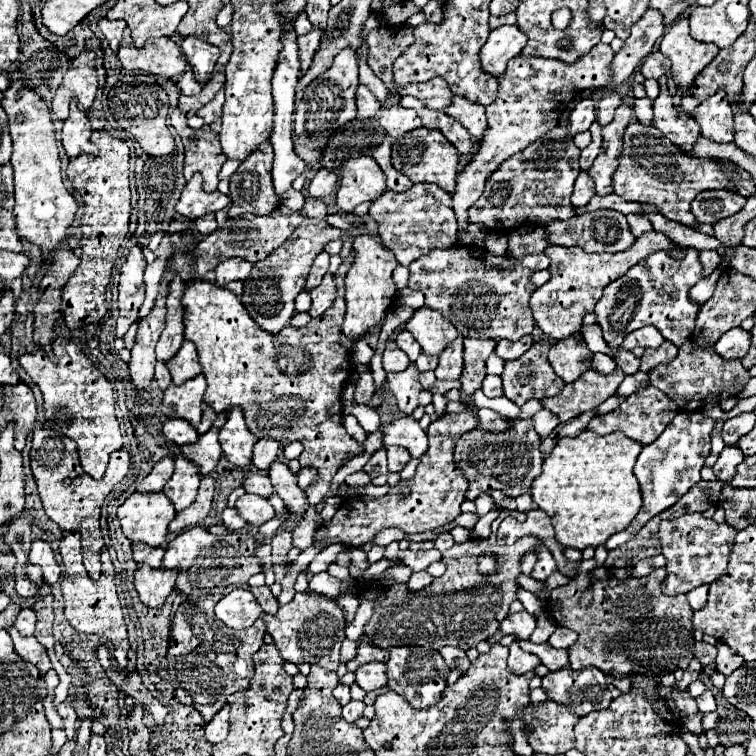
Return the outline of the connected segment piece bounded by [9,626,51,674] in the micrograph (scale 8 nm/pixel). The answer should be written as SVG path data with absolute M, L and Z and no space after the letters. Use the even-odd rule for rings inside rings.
M13 626L9 628L9 634L11 634L11 640L13 640L13 644L15 644L15 652L17 652L23 660L35 664L43 674L51 670L49 656L47 656L47 652L45 652L45 648L35 640L35 636L25 638L25 636L21 636Z

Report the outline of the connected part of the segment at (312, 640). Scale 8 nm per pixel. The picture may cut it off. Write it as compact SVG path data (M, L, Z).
M299 592L289 604L279 606L275 616L265 616L265 622L283 660L293 664L319 664L325 670L335 670L339 666L339 648L345 640L345 616L335 600L313 592Z

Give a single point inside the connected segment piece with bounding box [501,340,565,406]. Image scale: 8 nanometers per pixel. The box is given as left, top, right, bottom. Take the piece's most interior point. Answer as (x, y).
(530, 376)

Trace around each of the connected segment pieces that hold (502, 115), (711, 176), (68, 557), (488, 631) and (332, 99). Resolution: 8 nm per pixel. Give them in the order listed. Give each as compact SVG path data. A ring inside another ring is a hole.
M599 44L597 48L593 48L593 52L585 54L575 64L561 64L561 60L527 58L527 56L517 56L509 60L507 70L497 78L499 80L497 98L485 108L487 130L479 142L479 150L457 176L453 208L459 228L465 228L469 224L467 210L481 196L487 178L495 172L495 168L501 162L521 152L521 148L527 148L531 142L535 142L551 128L555 128L559 124L561 112L583 90L605 88L611 82L613 76L611 60L613 60L613 50L607 44Z
M631 122L625 130L621 164L613 176L613 188L615 194L619 194L623 200L653 204L659 214L687 226L695 224L695 216L691 214L689 204L699 192L717 188L733 190L729 188L729 178L725 176L721 164L677 152L675 144L665 138L655 126L645 126L641 122Z
M67 532L61 542L59 542L59 554L63 558L65 566L65 576L61 582L61 592L63 592L63 610L67 622L83 634L97 634L103 640L107 640L113 646L113 656L119 662L121 668L127 666L127 650L129 650L129 640L127 640L127 628L123 620L123 612L119 606L117 590L115 590L115 572L113 564L109 562L109 554L105 550L103 556L103 574L99 580L91 580L89 574L85 572L85 566L81 562L81 544L79 544L79 534L77 532Z
M495 534L485 540L467 540L463 544L455 544L443 554L443 562L447 564L447 572L441 578L435 578L423 590L407 592L407 584L393 584L391 588L377 588L375 582L361 582L357 586L357 598L363 600L379 600L373 608L373 616L363 628L363 634L369 638L369 644L377 648L391 650L393 646L425 646L433 650L441 650L443 646L459 646L469 650L477 646L481 640L491 638L501 620L507 616L509 604L517 598L515 578L519 576L519 560L527 548L539 544L537 536L523 536L513 546L499 546L495 542ZM493 550L497 552L501 566L495 576L483 576L477 572L477 558Z
M351 48L337 54L333 66L323 72L319 78L315 78L305 90L303 98L297 100L297 114L293 122L293 148L305 164L309 164L315 170L323 168L323 148L327 146L329 136L339 130L345 122L355 118L355 90L357 90L357 60L355 52Z

